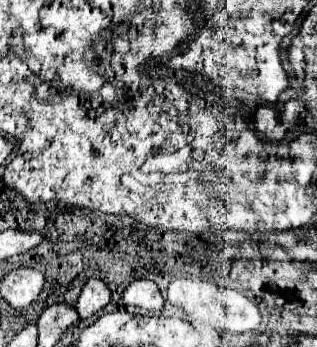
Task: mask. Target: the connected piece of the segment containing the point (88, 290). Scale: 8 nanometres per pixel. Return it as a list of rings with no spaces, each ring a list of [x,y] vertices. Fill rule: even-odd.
[[[93,278],[83,286],[75,308],[81,318],[91,318],[93,314],[101,312],[109,304],[109,300],[111,300],[111,290],[107,288],[107,284],[103,280]]]

